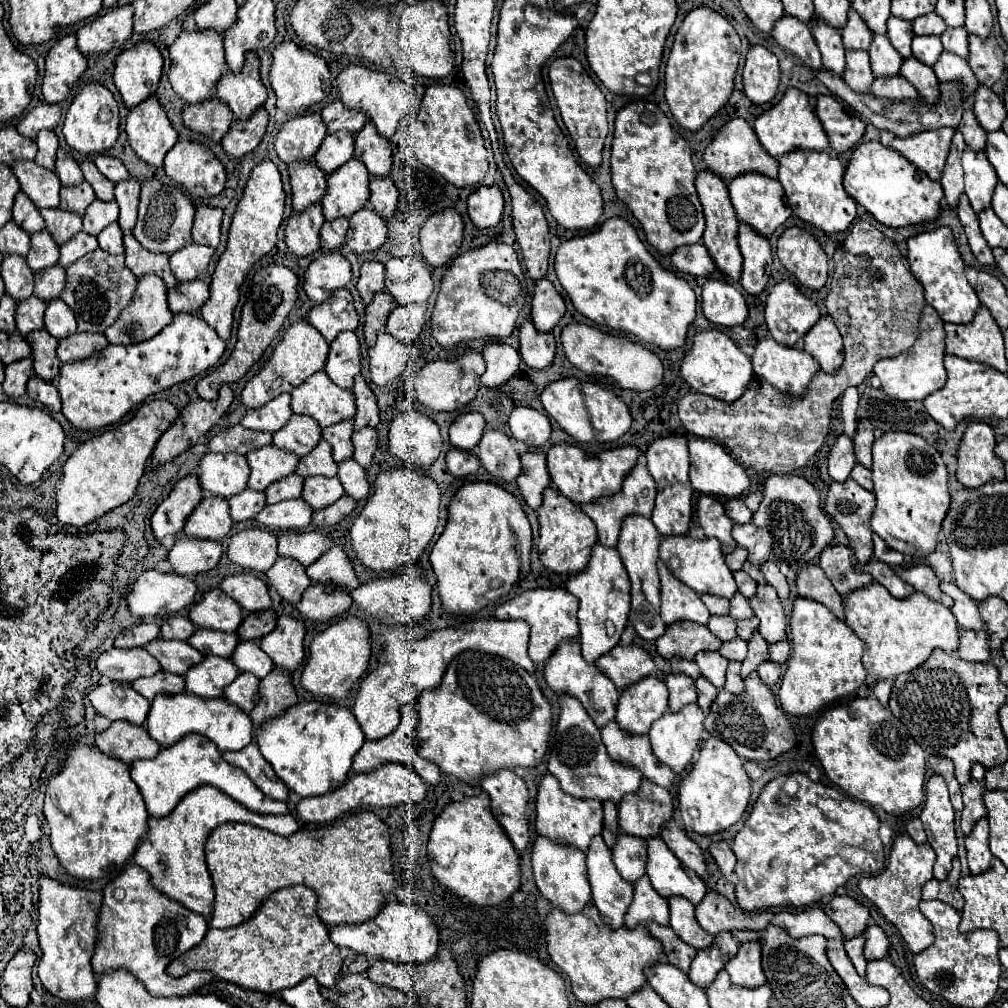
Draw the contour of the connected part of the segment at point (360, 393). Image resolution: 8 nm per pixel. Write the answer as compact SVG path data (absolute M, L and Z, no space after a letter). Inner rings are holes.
M361 375L355 377L353 393L355 393L355 399L357 399L357 413L355 413L355 419L353 419L355 429L377 427L379 425L379 409L377 409L377 403L375 403L375 395Z

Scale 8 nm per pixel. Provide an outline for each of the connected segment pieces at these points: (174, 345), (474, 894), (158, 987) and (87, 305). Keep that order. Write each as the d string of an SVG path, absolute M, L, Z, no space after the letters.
M179 313L171 325L149 341L137 345L109 345L81 363L65 363L55 379L63 401L61 413L75 429L97 433L121 421L125 413L143 403L149 395L215 367L223 353L225 341L221 341L199 315Z
M487 793L465 797L463 801L449 803L443 809L433 823L427 855L437 881L479 907L499 905L521 887L519 855L505 829L495 819Z
M133 863L103 889L103 907L101 907L101 913L99 913L99 943L97 943L95 955L91 959L93 971L97 975L103 975L107 971L127 969L155 997L185 997L185 995L191 995L191 993L199 991L203 985L215 981L215 975L211 975L207 971L193 971L185 977L175 979L175 977L167 975L165 969L177 957L177 939L203 939L205 933L207 933L207 927L209 927L209 923L201 915L185 909L181 903L177 903L177 901L165 897L163 893L155 891L149 885L149 875L139 865Z
M95 249L67 269L67 287L61 293L61 299L75 313L79 331L103 333L131 303L133 293L137 289L137 277L125 267L123 259L125 255L109 255L101 249Z

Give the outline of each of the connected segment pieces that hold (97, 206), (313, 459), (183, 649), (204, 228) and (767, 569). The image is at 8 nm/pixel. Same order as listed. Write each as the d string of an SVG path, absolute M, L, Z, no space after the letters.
M93 201L87 207L87 213L83 217L83 229L89 235L99 235L107 225L115 223L119 217L119 207L115 201L103 203L103 201Z
M319 441L319 445L305 457L301 457L297 465L297 473L301 477L313 477L313 475L325 475L335 477L337 475L337 463L331 457L331 447L327 441Z
M153 639L145 647L145 651L149 651L161 663L163 671L177 675L185 675L189 667L197 665L203 659L203 655L197 649L193 649L187 641L177 641L177 639L171 641Z
M199 205L195 211L193 223L193 241L199 245L217 247L219 245L219 231L221 231L221 217L223 211L207 205Z
M765 561L765 563L761 565L761 571L763 571L763 575L765 575L767 583L769 583L769 585L773 585L773 587L777 589L779 599L781 599L781 601L785 601L785 599L789 597L789 585L787 585L787 579L781 575L779 567L777 567L773 561Z

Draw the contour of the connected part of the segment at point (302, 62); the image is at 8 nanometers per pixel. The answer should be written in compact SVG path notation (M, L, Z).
M281 43L273 51L273 65L271 65L271 87L277 95L277 109L283 113L299 115L311 109L313 105L321 103L327 99L329 89L331 89L331 79L329 79L329 69L323 57L295 45L295 43Z

